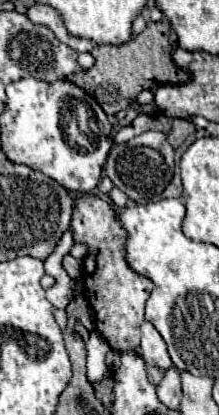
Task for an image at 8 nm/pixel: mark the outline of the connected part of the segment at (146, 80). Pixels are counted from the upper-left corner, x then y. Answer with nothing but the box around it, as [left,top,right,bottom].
[72,20,190,114]

